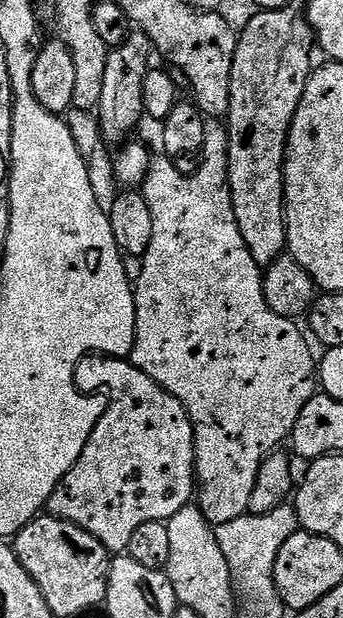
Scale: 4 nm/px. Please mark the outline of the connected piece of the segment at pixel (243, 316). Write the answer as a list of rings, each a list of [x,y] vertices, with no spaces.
[[[213,118],[207,120],[204,150],[199,157],[199,166],[195,172],[184,175],[175,168],[165,154],[157,154],[142,184],[142,194],[146,205],[150,205],[150,217],[154,217],[154,237],[150,237],[150,249],[146,249],[142,257],[141,263],[144,264],[140,267],[140,276],[135,276],[134,279],[136,332],[130,361],[135,367],[142,369],[146,377],[162,385],[162,389],[166,389],[171,395],[178,397],[178,401],[182,401],[194,428],[198,506],[206,521],[212,524],[213,528],[218,528],[228,521],[249,514],[250,495],[254,492],[254,485],[258,481],[258,473],[262,469],[264,460],[281,446],[279,443],[283,439],[285,442],[291,436],[298,421],[298,413],[302,413],[304,406],[318,393],[318,359],[315,354],[312,356],[312,351],[308,348],[309,340],[305,332],[303,330],[300,332],[293,320],[274,313],[274,309],[266,305],[262,268],[251,256],[243,241],[242,233],[239,232],[238,221],[235,220],[231,185],[228,184],[228,129],[221,120]]]

